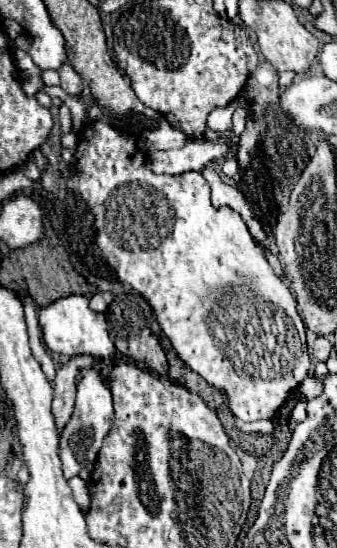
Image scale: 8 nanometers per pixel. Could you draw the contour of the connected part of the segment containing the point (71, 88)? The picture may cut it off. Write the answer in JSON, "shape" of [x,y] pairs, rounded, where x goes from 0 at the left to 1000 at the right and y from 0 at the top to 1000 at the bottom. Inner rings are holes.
{"shape":[[[187,115],[175,122],[175,137],[181,137],[181,162],[199,173],[228,177],[240,170],[240,162],[246,162],[246,144],[223,133],[223,126],[205,115]]]}

